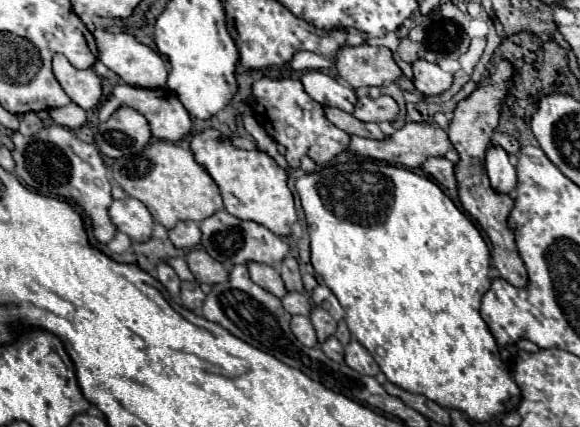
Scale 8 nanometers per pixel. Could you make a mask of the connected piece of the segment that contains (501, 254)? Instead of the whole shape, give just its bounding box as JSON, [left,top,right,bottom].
[449,59,527,287]

